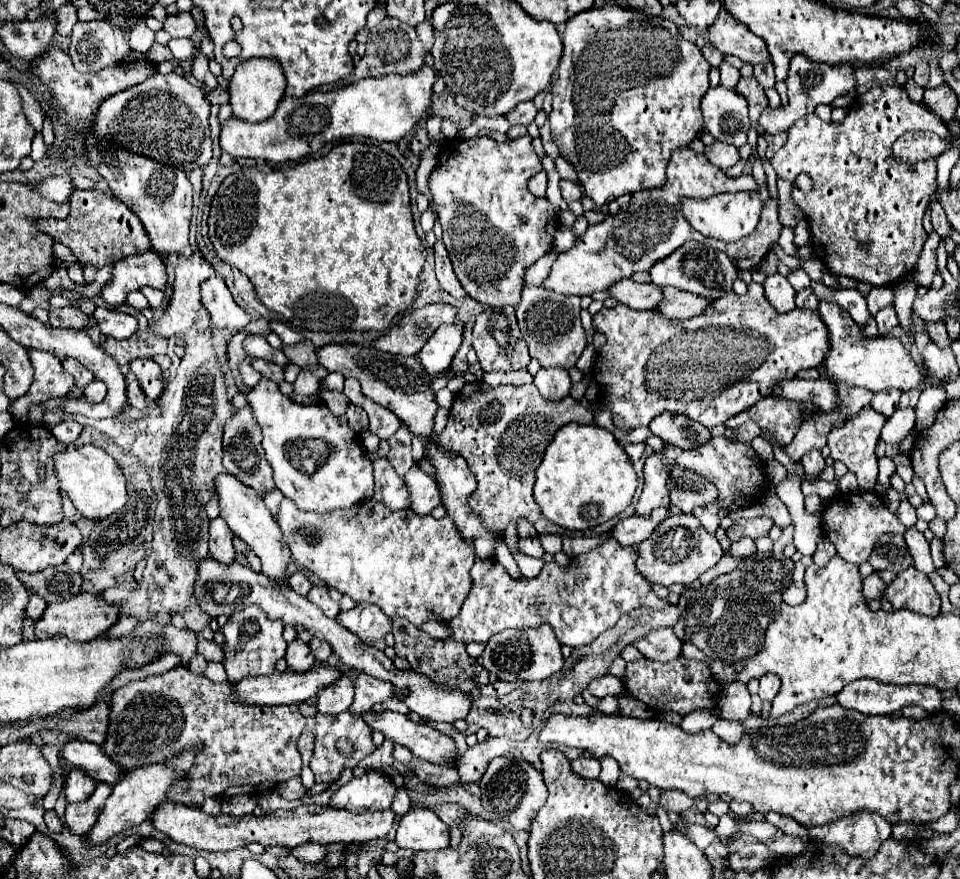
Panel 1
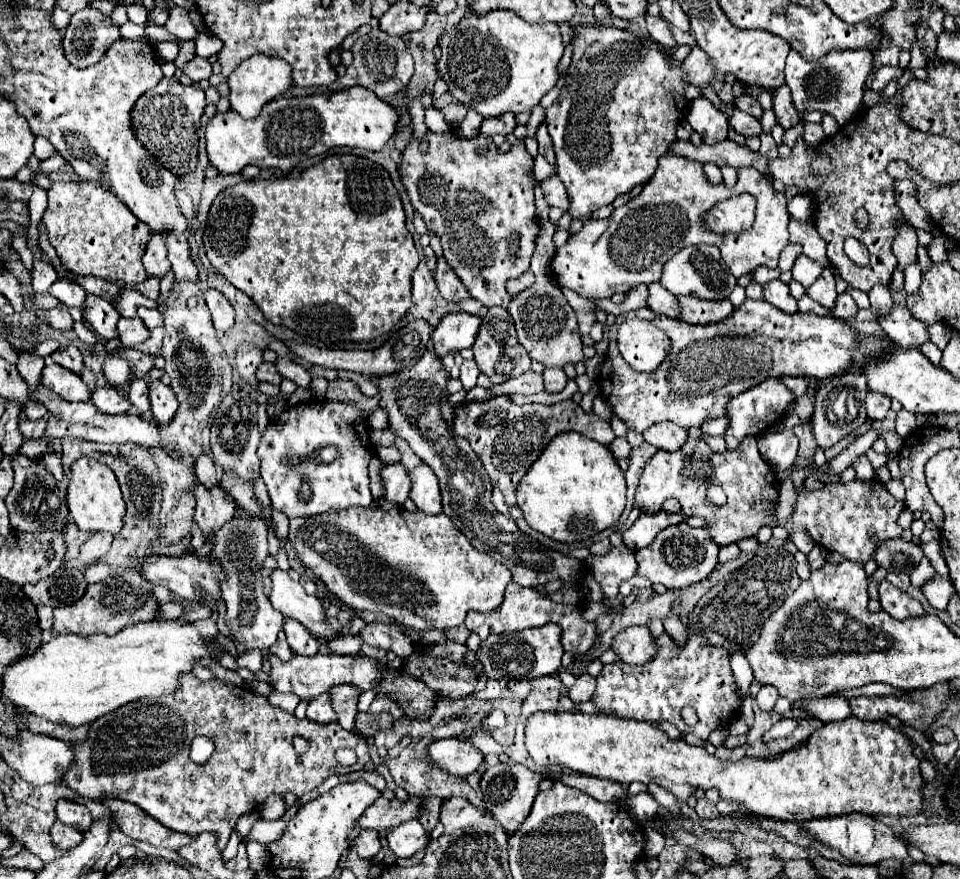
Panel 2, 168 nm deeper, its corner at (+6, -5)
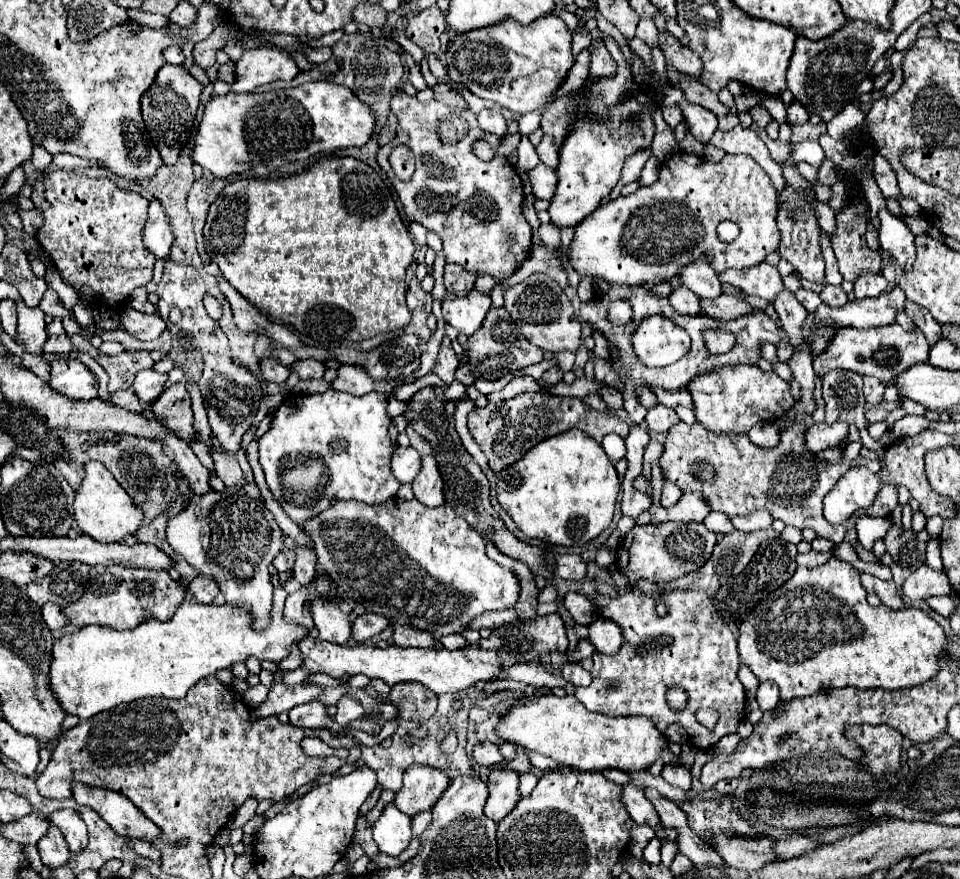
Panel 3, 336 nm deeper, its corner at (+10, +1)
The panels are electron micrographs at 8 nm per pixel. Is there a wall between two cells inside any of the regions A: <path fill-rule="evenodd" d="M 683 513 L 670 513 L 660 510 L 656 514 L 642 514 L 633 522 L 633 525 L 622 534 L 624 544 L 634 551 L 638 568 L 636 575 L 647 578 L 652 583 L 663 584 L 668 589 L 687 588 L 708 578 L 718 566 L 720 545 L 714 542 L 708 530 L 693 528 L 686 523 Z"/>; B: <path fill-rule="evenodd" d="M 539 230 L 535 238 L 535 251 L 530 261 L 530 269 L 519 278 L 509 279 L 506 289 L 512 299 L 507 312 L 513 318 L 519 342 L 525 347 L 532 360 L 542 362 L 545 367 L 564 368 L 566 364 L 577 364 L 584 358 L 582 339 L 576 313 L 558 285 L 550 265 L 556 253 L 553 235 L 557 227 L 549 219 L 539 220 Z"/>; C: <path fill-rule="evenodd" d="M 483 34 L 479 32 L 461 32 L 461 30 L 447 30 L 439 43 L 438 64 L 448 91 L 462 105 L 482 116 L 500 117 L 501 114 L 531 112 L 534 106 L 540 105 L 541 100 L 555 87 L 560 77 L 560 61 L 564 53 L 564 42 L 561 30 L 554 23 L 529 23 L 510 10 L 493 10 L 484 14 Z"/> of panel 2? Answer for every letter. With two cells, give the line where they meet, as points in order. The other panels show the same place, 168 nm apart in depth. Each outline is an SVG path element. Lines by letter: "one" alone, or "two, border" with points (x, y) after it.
A: two, border (685, 521), (665, 527), (647, 545), (634, 551)
B: two, border (530, 268), (535, 280), (529, 287), (526, 287), (512, 297)
C: one

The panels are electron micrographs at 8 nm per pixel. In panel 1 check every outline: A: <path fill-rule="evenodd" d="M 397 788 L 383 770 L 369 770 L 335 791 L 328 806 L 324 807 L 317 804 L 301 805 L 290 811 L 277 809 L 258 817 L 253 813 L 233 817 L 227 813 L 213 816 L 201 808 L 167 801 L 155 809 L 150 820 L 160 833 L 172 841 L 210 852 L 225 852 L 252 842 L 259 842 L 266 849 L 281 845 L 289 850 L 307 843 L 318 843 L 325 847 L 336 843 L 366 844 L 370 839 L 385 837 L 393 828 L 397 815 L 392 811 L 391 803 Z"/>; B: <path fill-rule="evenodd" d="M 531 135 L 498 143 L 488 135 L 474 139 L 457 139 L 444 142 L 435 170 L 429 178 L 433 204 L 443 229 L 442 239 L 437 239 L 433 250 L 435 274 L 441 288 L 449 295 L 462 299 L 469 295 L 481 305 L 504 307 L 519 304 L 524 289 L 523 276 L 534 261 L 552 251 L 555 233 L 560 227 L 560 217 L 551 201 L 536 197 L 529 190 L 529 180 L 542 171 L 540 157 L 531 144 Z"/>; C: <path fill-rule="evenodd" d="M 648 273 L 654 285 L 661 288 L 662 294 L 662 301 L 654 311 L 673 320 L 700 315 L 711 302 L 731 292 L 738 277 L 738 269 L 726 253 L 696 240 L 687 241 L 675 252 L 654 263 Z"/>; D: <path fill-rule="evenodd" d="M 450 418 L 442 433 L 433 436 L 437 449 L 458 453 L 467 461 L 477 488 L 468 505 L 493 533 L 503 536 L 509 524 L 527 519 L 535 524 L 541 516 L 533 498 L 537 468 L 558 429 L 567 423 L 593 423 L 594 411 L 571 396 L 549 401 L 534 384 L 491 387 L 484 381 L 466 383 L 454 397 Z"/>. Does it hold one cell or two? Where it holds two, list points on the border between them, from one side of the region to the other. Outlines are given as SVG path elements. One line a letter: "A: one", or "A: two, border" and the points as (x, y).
A: two, border (327, 806), (348, 809), (354, 812), (390, 808)
B: two, border (442, 239), (454, 274), (467, 294)
C: two, border (660, 287), (674, 286), (704, 296), (711, 301)
D: one

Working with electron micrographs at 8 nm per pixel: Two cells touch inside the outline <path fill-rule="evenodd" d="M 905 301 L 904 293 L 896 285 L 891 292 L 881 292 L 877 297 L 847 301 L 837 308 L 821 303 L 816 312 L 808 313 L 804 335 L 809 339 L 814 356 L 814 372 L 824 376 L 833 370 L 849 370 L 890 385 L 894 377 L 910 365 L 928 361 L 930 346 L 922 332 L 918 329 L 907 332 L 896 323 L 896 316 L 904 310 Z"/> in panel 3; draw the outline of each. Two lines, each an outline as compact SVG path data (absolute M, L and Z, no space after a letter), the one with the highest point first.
M896 285L891 292L884 291L877 297L847 301L847 304L837 308L831 308L831 306L821 303L820 307L817 307L817 311L808 313L807 319L805 319L804 335L809 339L810 351L813 356L822 353L830 337L833 337L834 332L841 327L866 329L896 324L896 316L899 311L904 310L905 301L904 293L899 285Z
M900 324L880 326L877 328L838 328L822 353L816 354L813 359L814 372L824 376L833 370L849 370L865 376L872 376L890 385L898 373L902 373L910 365L928 361L930 346L922 332L917 329L907 332Z

